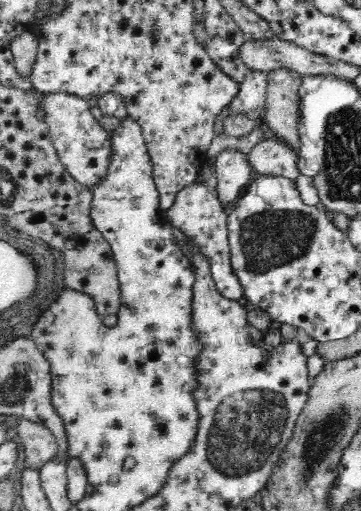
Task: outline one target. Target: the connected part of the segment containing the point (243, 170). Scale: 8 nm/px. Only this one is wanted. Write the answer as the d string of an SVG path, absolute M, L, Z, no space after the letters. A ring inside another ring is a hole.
M225 148L216 156L215 172L217 172L217 187L219 199L231 203L245 193L247 183L252 183L251 161L248 153L238 148Z

